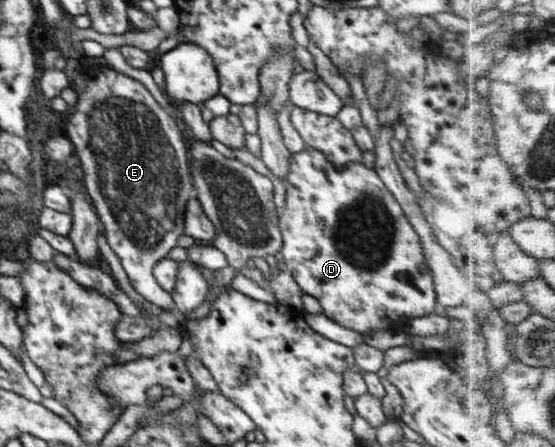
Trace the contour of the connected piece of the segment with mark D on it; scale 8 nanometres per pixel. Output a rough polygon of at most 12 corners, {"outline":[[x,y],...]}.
{"outline":[[291,155],[280,252],[360,333],[437,310],[374,168]]}

